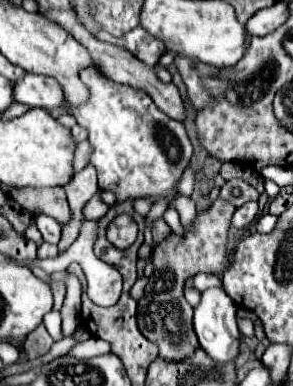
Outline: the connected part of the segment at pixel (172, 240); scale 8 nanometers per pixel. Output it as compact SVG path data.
M218 197L208 211L196 217L194 231L186 231L184 239L172 233L154 251L152 263L156 271L146 285L146 295L138 301L138 329L148 341L158 345L164 361L186 361L200 345L192 327L192 305L184 299L184 283L196 273L222 273L228 267L226 241L234 211L234 205Z

